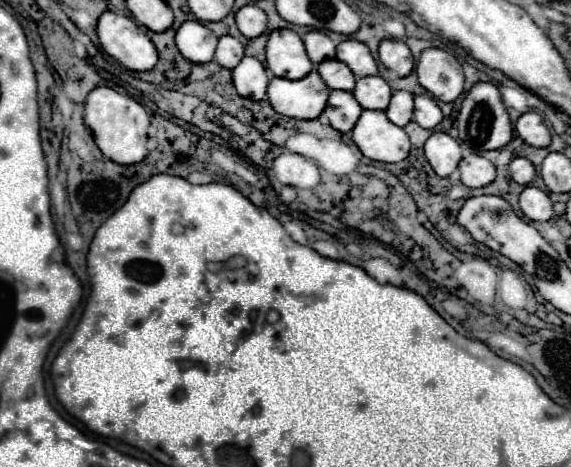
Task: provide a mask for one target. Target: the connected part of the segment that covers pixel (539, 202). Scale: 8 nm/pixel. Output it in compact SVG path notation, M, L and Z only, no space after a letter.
M525 186L519 196L519 208L531 220L549 220L553 216L553 204L549 196L535 186Z

